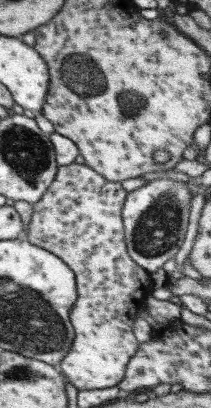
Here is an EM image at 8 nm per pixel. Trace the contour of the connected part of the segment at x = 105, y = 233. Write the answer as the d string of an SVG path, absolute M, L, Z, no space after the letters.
M71 163L66 165L57 165L54 179L49 183L49 186L45 189L44 195L32 204L32 213L27 224L26 235L24 240L38 248L43 248L46 252L51 252L54 256L57 256L74 275L74 282L76 285L77 300L73 304L71 310L69 310L69 321L72 326L74 337L70 344L69 350L64 354L64 357L59 361L59 372L65 374L67 382L73 385L76 390L91 390L109 388L113 385L117 385L124 376L124 370L129 359L135 354L138 349L139 342L133 336L133 320L137 317L137 312L141 307L145 307L143 300L146 296L149 296L152 292L152 283L150 280L150 274L145 272L143 268L139 268L137 264L130 260L128 253L126 252L126 246L124 244L124 228L122 225L122 218L120 217L121 207L127 191L120 185L120 182L111 182L105 180L101 175L98 175L93 169L89 168L85 164Z

